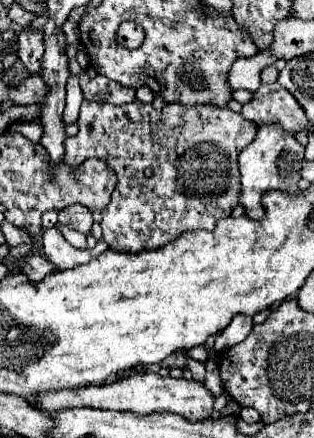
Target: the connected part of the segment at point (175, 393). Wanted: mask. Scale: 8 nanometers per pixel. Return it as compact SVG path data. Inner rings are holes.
M143 373L119 379L111 385L97 385L97 387L79 387L77 391L51 391L49 395L39 395L35 407L43 411L55 411L65 407L97 407L97 409L119 409L119 411L133 411L133 413L153 413L153 411L173 411L183 415L189 421L207 419L213 413L215 395L195 379L173 379L161 377L157 373Z

